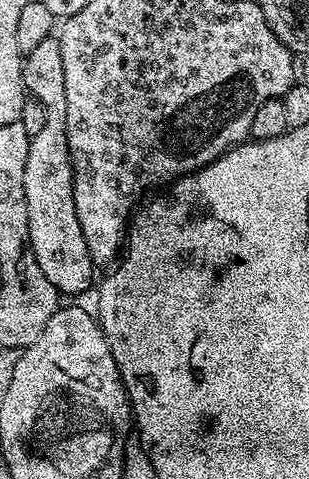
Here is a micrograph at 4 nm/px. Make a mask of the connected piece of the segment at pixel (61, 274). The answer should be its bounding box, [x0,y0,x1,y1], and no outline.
[21,36,95,294]

